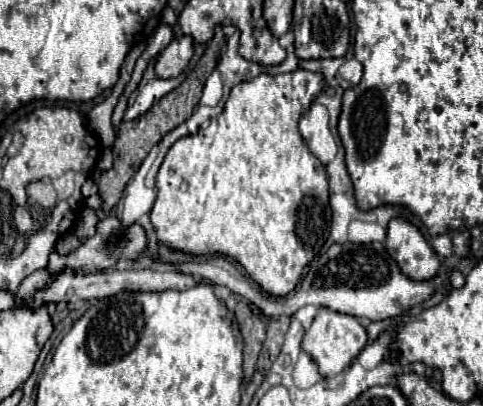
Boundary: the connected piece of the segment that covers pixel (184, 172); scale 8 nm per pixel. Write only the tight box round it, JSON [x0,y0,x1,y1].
[150,71,332,297]

